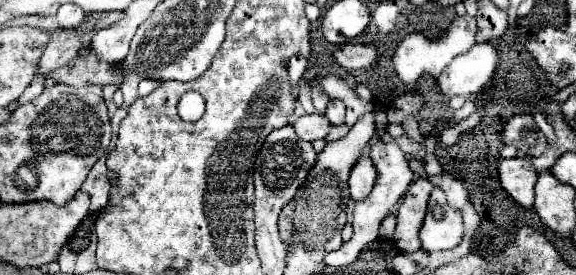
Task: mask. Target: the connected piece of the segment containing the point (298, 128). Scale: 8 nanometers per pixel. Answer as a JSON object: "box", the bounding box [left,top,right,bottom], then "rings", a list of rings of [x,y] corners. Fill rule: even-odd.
{"box":[292,113,330,141],"rings":[[[312,113],[312,115],[302,115],[292,123],[294,131],[298,133],[300,139],[304,141],[316,141],[316,139],[324,139],[328,135],[330,129],[330,121],[324,115]]]}

